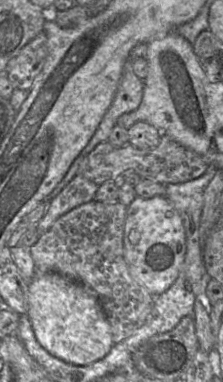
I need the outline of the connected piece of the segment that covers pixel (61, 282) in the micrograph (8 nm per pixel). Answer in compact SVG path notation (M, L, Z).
M37 272L28 285L27 316L39 344L52 356L84 366L105 357L113 346L111 326L96 293L55 272Z

